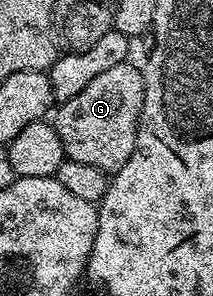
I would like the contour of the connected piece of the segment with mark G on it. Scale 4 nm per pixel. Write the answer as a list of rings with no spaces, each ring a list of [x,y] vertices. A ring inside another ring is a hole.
[[[125,60],[117,63],[117,67],[109,67],[109,71],[97,75],[97,79],[91,80],[78,95],[73,95],[73,99],[62,102],[59,110],[54,110],[53,124],[57,135],[61,135],[66,160],[89,163],[89,167],[97,167],[111,175],[131,158],[139,134],[139,117],[143,114],[143,71],[138,64],[131,64],[130,60]]]

